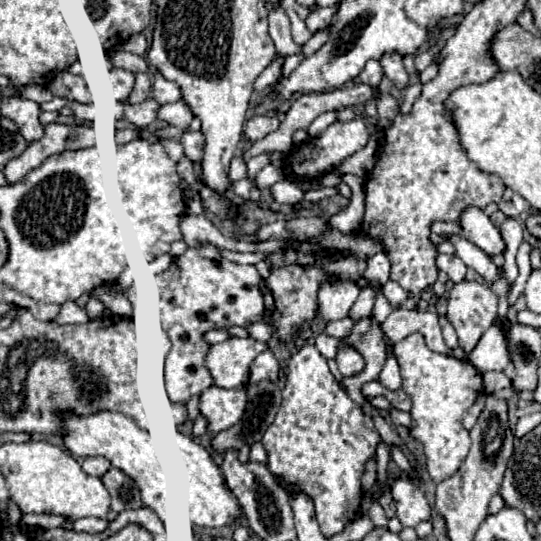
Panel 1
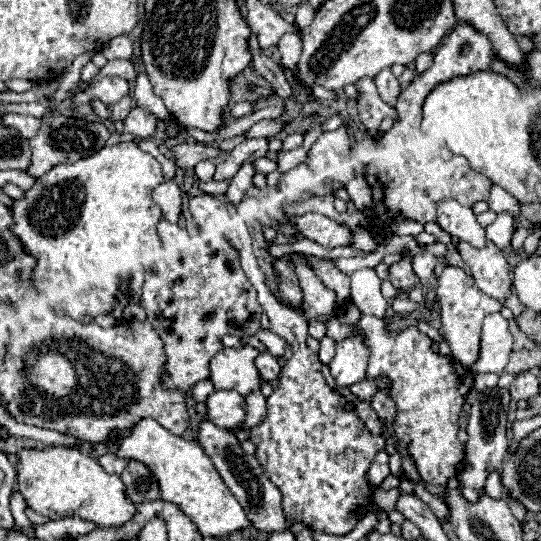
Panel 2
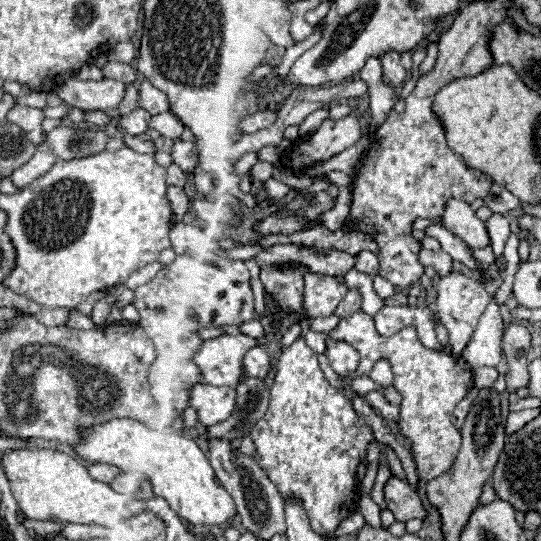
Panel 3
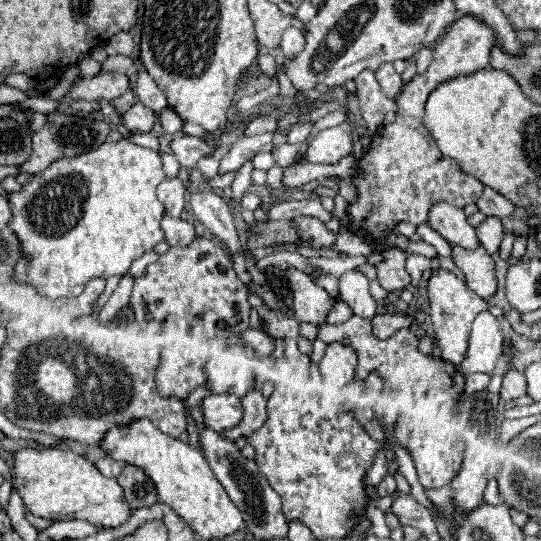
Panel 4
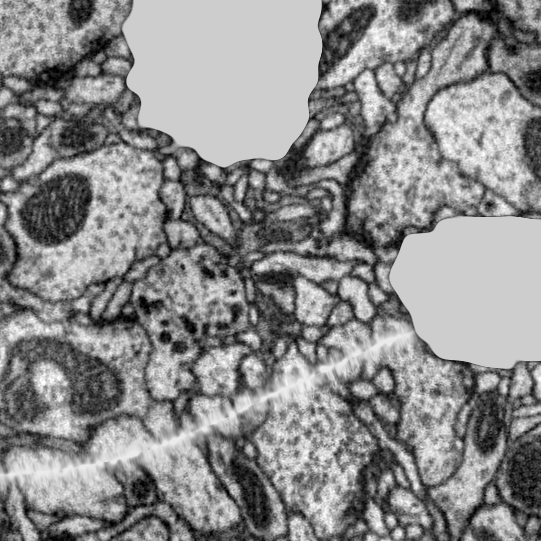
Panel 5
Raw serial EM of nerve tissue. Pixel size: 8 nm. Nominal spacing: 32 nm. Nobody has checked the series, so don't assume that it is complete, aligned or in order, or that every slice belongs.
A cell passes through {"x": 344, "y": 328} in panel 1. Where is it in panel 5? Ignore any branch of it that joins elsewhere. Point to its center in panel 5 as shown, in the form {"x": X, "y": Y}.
{"x": 313, "y": 333}

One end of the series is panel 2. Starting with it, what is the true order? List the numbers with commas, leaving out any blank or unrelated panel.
2, 4, 5, 3, 1

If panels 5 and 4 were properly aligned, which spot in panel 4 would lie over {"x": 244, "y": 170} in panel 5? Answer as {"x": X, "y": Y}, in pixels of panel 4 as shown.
{"x": 244, "y": 168}

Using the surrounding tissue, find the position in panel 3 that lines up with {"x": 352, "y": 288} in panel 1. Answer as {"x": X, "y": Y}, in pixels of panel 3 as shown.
{"x": 341, "y": 283}

